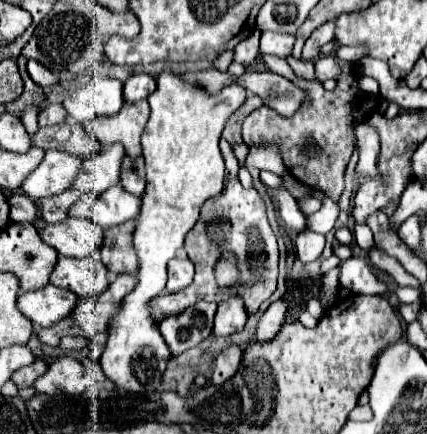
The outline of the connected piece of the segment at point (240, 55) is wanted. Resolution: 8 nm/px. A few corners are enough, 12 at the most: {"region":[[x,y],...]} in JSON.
{"region":[[254,28],[234,48],[234,60],[250,66],[258,58],[260,32]]}

